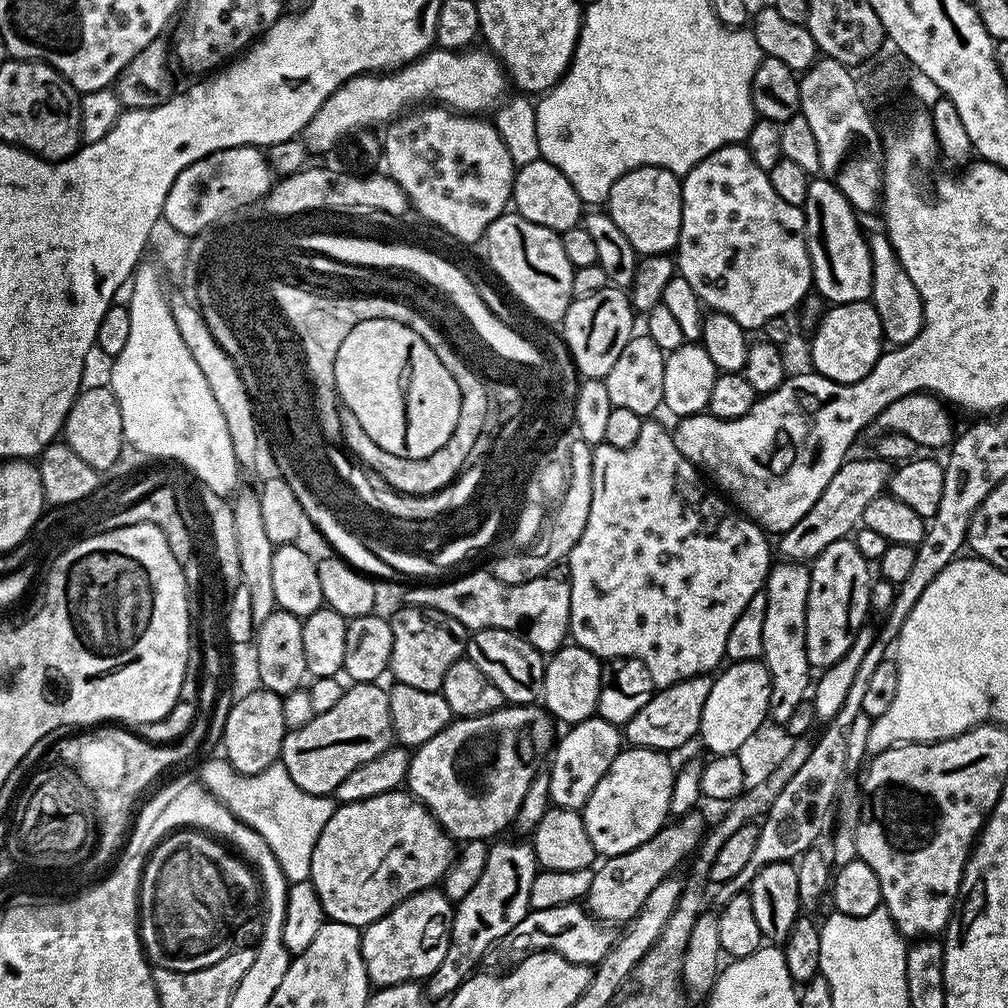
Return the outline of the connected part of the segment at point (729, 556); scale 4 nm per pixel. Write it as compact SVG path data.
M656 418L645 419L642 431L638 434L638 442L629 448L619 448L600 443L592 450L592 473L594 474L594 498L590 502L590 518L586 521L586 530L582 530L582 538L570 550L566 567L566 579L570 590L570 622L568 630L571 639L578 646L590 650L601 661L607 662L618 658L641 660L650 670L650 678L656 683L657 689L668 688L686 678L707 676L715 673L725 663L726 637L734 627L738 614L746 610L746 602L754 598L764 587L764 579L768 569L774 563L774 548L763 528L744 512L737 510L719 491L708 489L709 481L701 471L690 463L675 446L673 433L656 421Z

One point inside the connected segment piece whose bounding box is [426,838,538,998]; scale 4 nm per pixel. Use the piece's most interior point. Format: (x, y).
(499, 900)

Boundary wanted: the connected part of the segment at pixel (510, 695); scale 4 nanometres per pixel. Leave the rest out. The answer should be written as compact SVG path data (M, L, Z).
M497 628L475 629L466 640L466 656L478 666L478 670L482 670L482 674L486 674L486 678L490 678L490 682L494 682L494 686L498 686L509 705L532 706L543 697L546 656L525 636Z

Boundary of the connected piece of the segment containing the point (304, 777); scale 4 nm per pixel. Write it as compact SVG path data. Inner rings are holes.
M376 682L353 683L345 687L342 699L326 710L326 714L316 714L306 726L285 731L279 763L286 766L290 778L302 790L319 796L335 793L346 774L393 747L390 698L380 686Z

